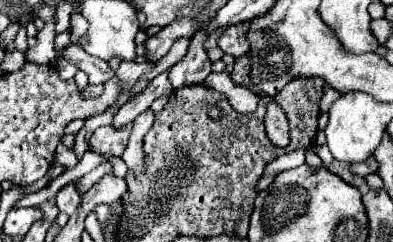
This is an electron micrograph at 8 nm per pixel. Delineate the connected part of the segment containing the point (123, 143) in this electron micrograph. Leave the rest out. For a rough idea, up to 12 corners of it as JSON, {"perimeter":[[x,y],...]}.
{"perimeter":[[133,124],[101,126],[89,138],[97,154],[121,156]]}

